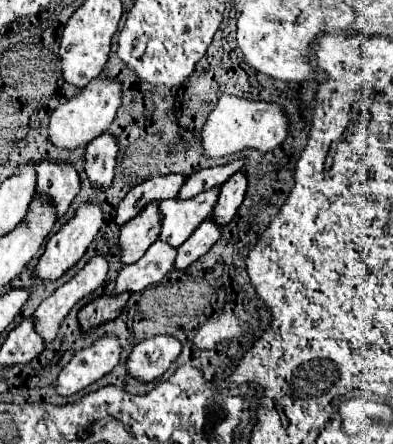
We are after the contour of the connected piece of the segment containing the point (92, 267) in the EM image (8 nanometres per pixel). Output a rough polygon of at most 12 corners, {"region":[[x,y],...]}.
{"region":[[95,255],[69,283],[37,307],[33,323],[45,347],[77,301],[107,277]]}

